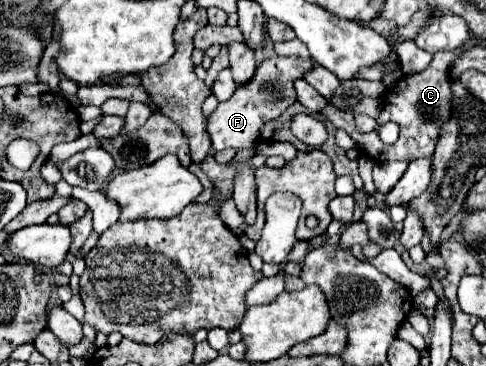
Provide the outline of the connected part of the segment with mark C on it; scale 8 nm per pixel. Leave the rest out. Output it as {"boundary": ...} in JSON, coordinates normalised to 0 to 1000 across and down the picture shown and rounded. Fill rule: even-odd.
{"boundary":[[[957,117],[953,131],[940,131],[932,142],[899,142],[891,153],[891,169],[870,197],[833,208],[805,246],[796,246],[788,301],[784,301],[784,317],[776,322],[776,333],[788,339],[796,328],[809,328],[809,333],[821,339],[821,350],[825,350],[821,383],[813,393],[805,393],[805,399],[788,393],[784,377],[776,372],[776,361],[759,361],[759,366],[735,361],[735,350],[726,339],[726,317],[718,317],[718,306],[693,301],[689,290],[673,284],[660,301],[660,311],[677,333],[685,333],[689,350],[710,355],[730,383],[735,404],[747,421],[755,421],[759,432],[772,432],[772,437],[858,437],[858,432],[887,426],[887,415],[895,415],[895,383],[903,383],[903,350],[912,344],[912,333],[920,333],[928,322],[924,175],[928,175],[932,153],[944,153],[961,131],[967,131],[967,117]]]}

